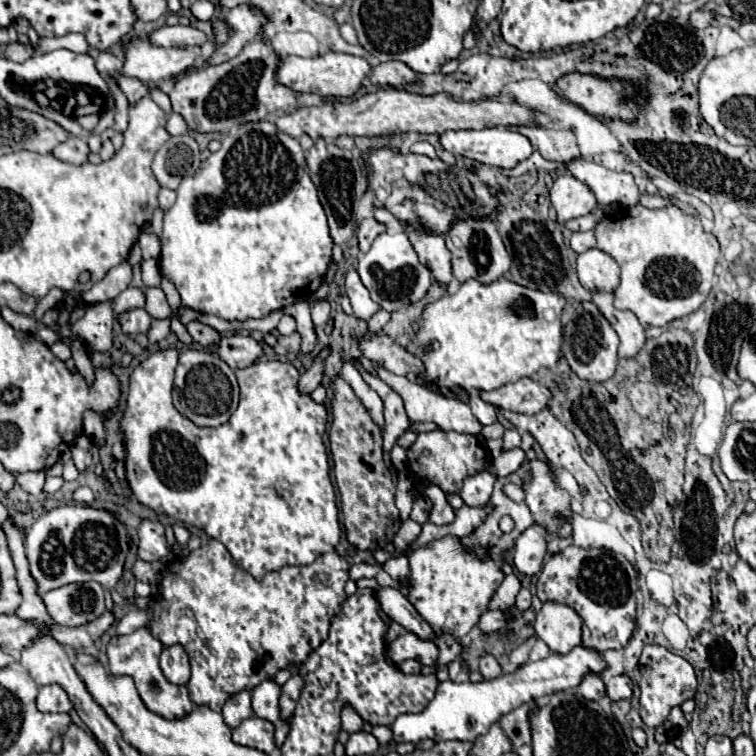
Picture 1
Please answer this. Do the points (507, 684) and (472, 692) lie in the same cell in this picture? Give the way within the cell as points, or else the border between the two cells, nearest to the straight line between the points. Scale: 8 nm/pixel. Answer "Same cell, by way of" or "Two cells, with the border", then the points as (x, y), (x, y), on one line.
Same cell, by way of (490, 694)

